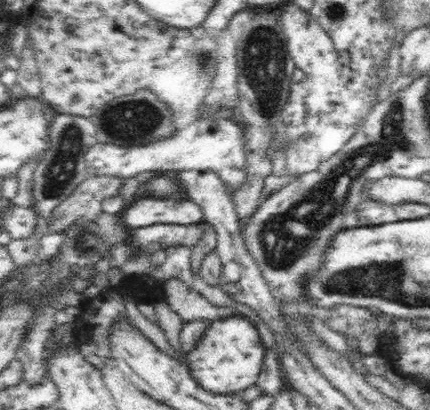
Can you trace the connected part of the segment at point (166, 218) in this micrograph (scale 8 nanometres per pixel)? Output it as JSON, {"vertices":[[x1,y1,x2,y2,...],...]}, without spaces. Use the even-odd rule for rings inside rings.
{"vertices":[[137,197,119,217,128,229,139,229,152,224,187,225,204,221,201,207,189,198,173,200]]}

